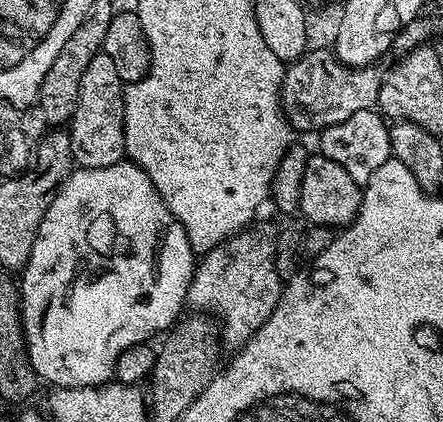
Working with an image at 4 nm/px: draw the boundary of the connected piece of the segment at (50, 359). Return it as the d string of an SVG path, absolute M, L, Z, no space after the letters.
M119 162L103 168L75 167L70 177L60 186L56 198L52 198L52 206L48 206L48 214L44 214L40 222L30 260L20 273L22 329L26 331L28 358L39 381L46 383L47 380L54 388L97 388L99 384L107 383L113 377L116 362L120 354L124 354L124 350L147 343L151 339L149 336L154 336L157 332L165 333L179 319L178 311L186 304L186 295L194 277L195 267L196 253L188 242L186 231L162 200L156 186L152 186L148 174L144 174L141 166L133 162Z

